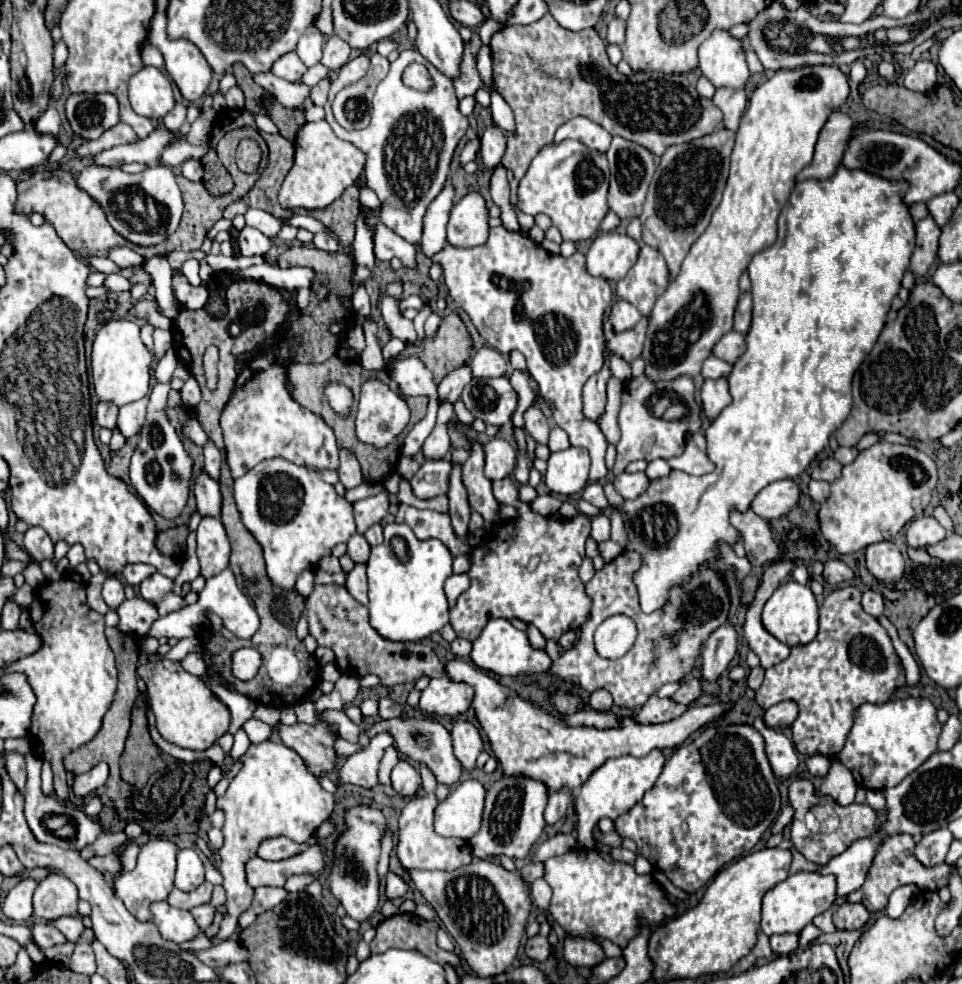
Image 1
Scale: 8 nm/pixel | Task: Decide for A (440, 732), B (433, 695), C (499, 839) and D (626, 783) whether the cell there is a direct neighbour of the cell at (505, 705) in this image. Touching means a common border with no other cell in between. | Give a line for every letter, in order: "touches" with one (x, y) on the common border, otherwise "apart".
A: apart
B: touches (464, 682)
C: touches (530, 777)
D: touches (615, 757)

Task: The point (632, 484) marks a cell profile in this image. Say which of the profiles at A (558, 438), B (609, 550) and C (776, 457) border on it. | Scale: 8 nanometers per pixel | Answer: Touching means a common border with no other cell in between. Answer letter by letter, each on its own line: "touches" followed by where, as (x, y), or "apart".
A: apart
B: apart
C: touches (639, 495)

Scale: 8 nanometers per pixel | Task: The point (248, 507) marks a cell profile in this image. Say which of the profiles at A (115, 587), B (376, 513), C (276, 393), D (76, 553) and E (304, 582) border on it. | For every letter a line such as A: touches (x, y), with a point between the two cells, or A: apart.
A: apart
B: touches (354, 517)
C: touches (266, 459)
D: apart
E: touches (300, 573)

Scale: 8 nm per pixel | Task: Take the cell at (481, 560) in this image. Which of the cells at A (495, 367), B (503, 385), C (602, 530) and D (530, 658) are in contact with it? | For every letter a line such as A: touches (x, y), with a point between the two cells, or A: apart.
A: apart
B: apart
C: touches (590, 527)
D: touches (487, 624)

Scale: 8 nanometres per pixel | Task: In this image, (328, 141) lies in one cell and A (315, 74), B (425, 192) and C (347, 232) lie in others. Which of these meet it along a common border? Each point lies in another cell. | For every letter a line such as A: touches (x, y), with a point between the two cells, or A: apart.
A: apart
B: touches (348, 142)
C: touches (338, 197)

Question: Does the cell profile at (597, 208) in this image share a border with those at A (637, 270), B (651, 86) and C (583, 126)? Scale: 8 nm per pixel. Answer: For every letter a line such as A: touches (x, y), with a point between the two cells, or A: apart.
A: apart
B: touches (522, 177)
C: touches (581, 143)

